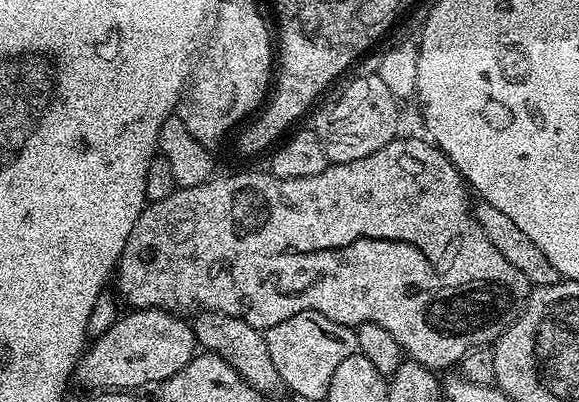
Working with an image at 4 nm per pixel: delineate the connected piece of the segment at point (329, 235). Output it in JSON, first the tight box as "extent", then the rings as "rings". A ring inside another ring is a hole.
{"extent":[115,138,531,372],"rings":[[[396,138],[383,145],[383,149],[367,157],[359,157],[359,161],[326,165],[323,173],[315,173],[315,177],[280,179],[269,174],[268,170],[261,169],[217,178],[210,178],[208,183],[200,183],[194,187],[182,187],[173,191],[171,197],[163,197],[163,201],[149,203],[139,221],[135,221],[135,229],[131,229],[127,245],[123,245],[121,260],[117,262],[115,272],[116,294],[123,303],[125,298],[126,308],[163,307],[167,311],[176,312],[177,302],[185,307],[194,303],[197,309],[241,318],[247,325],[258,329],[279,325],[279,321],[287,321],[287,317],[295,317],[295,313],[318,311],[323,313],[323,317],[331,317],[331,321],[354,329],[364,323],[380,325],[387,329],[387,333],[391,333],[391,337],[395,337],[395,341],[399,341],[408,358],[440,372],[441,367],[449,367],[452,363],[453,366],[460,364],[468,351],[496,343],[498,337],[516,321],[517,314],[525,308],[529,299],[531,284],[527,277],[523,277],[523,273],[519,273],[519,269],[515,269],[515,265],[511,265],[511,261],[507,261],[507,257],[503,257],[503,253],[499,253],[495,245],[491,245],[476,214],[471,210],[471,203],[469,207],[470,192],[465,180],[452,161],[430,140]]]}

